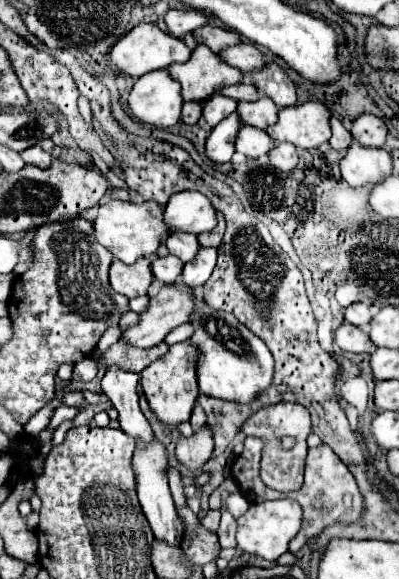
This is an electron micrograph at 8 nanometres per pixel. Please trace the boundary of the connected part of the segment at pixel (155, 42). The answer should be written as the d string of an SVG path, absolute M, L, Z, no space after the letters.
M140 23L136 25L128 35L124 35L110 51L110 61L114 63L114 67L124 73L130 75L134 79L142 77L144 73L156 71L156 69L164 69L172 63L180 63L180 57L190 57L190 49L186 47L186 43L178 37L168 35L166 31L162 31L158 25L152 23Z

